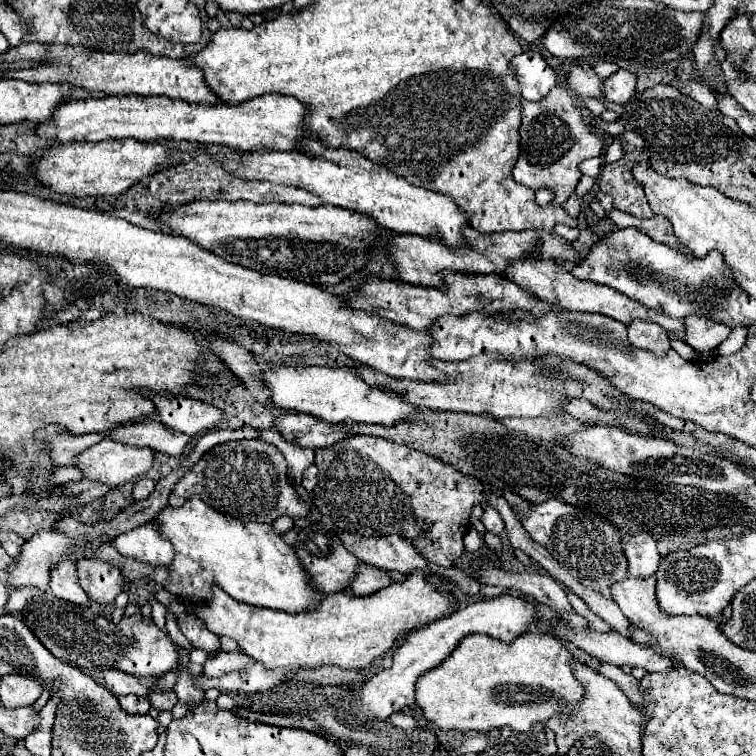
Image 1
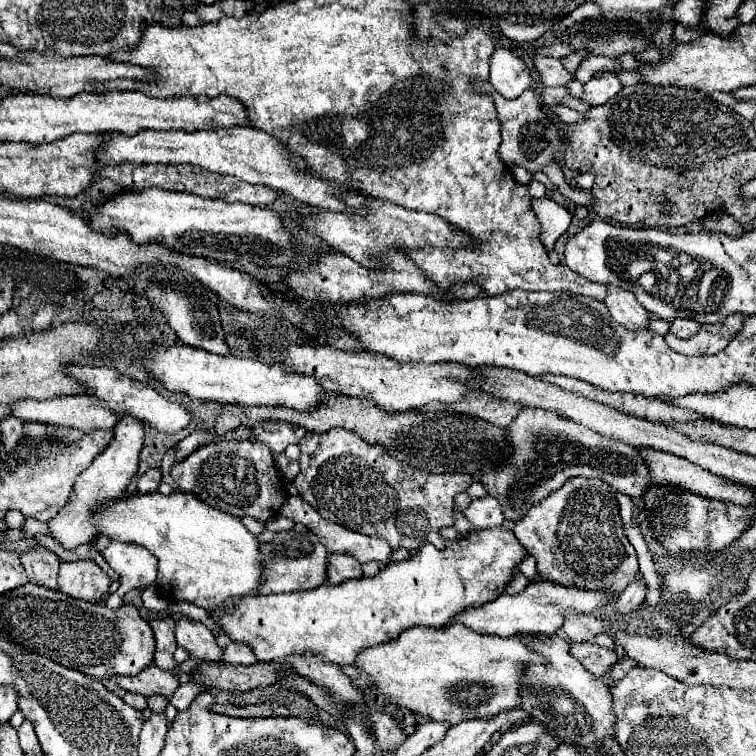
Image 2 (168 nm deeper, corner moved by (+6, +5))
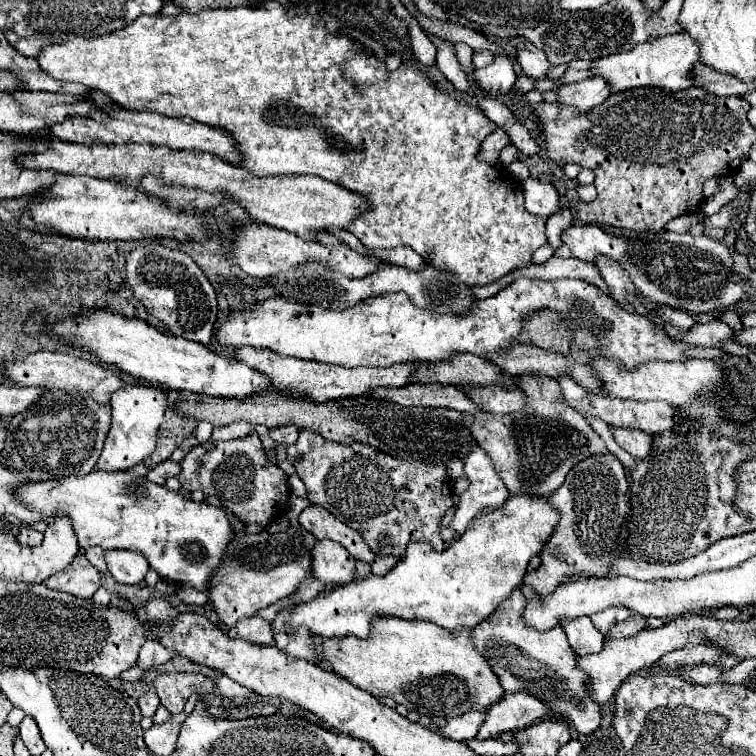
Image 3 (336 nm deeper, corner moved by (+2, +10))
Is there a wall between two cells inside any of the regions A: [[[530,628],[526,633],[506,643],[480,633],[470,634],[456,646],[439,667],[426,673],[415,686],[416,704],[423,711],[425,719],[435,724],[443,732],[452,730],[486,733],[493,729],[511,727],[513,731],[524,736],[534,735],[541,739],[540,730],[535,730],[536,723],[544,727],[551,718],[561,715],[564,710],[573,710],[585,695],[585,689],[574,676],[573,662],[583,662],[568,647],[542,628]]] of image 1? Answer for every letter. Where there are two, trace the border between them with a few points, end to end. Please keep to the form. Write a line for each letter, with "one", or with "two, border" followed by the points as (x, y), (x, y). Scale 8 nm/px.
A: one

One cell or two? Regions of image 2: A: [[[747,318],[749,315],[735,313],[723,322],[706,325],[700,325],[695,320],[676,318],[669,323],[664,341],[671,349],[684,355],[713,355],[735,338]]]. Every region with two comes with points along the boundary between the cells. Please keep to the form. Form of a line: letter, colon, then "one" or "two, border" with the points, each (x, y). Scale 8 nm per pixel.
A: two, border (701, 325), (694, 334), (685, 338), (681, 338), (668, 331)

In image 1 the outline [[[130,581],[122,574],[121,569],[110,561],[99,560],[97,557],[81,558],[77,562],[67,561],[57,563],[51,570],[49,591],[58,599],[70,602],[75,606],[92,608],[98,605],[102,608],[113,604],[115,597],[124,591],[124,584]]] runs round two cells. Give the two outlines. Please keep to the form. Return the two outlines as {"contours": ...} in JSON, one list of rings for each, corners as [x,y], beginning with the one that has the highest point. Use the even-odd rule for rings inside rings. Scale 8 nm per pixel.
{"contours":[[[[78,557],[76,567],[82,589],[94,605],[100,603],[100,608],[112,605],[115,597],[124,591],[124,584],[130,581],[117,566],[97,557]]],[[[75,561],[60,562],[53,567],[49,591],[58,599],[70,602],[75,606],[94,607],[93,601],[90,600],[90,597],[79,583]]]]}

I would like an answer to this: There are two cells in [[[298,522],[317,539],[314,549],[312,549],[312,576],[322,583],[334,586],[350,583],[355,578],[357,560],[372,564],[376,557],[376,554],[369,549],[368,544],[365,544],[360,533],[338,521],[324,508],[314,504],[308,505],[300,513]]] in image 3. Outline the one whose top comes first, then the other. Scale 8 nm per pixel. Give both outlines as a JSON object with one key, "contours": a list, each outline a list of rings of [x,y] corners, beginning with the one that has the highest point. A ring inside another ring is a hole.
{"contours":[[[[308,505],[300,513],[298,522],[304,529],[312,533],[317,540],[328,539],[340,543],[346,548],[346,551],[359,561],[371,563],[374,561],[376,554],[365,544],[364,539],[352,527],[338,521],[331,513],[317,505]]],[[[317,540],[312,549],[312,576],[322,583],[345,585],[355,578],[357,559],[340,543]]]]}

